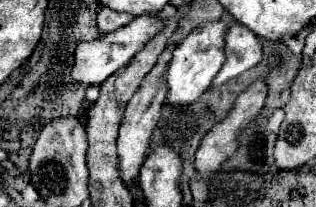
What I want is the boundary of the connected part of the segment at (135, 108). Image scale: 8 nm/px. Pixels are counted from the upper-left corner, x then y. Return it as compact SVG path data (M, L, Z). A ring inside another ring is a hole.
M166 49L160 57L158 57L158 63L156 67L152 69L152 73L148 73L148 77L142 81L136 97L130 99L130 105L126 107L126 113L124 113L124 121L120 125L120 135L118 135L118 141L116 141L116 147L118 147L118 169L120 169L120 175L122 175L122 181L124 185L130 189L134 187L134 181L138 177L138 171L144 163L144 157L146 157L146 149L150 145L150 137L152 137L152 131L156 127L156 121L160 119L160 109L162 109L162 103L164 103L164 95L166 95L166 83L164 83L164 69L172 57L172 49Z

